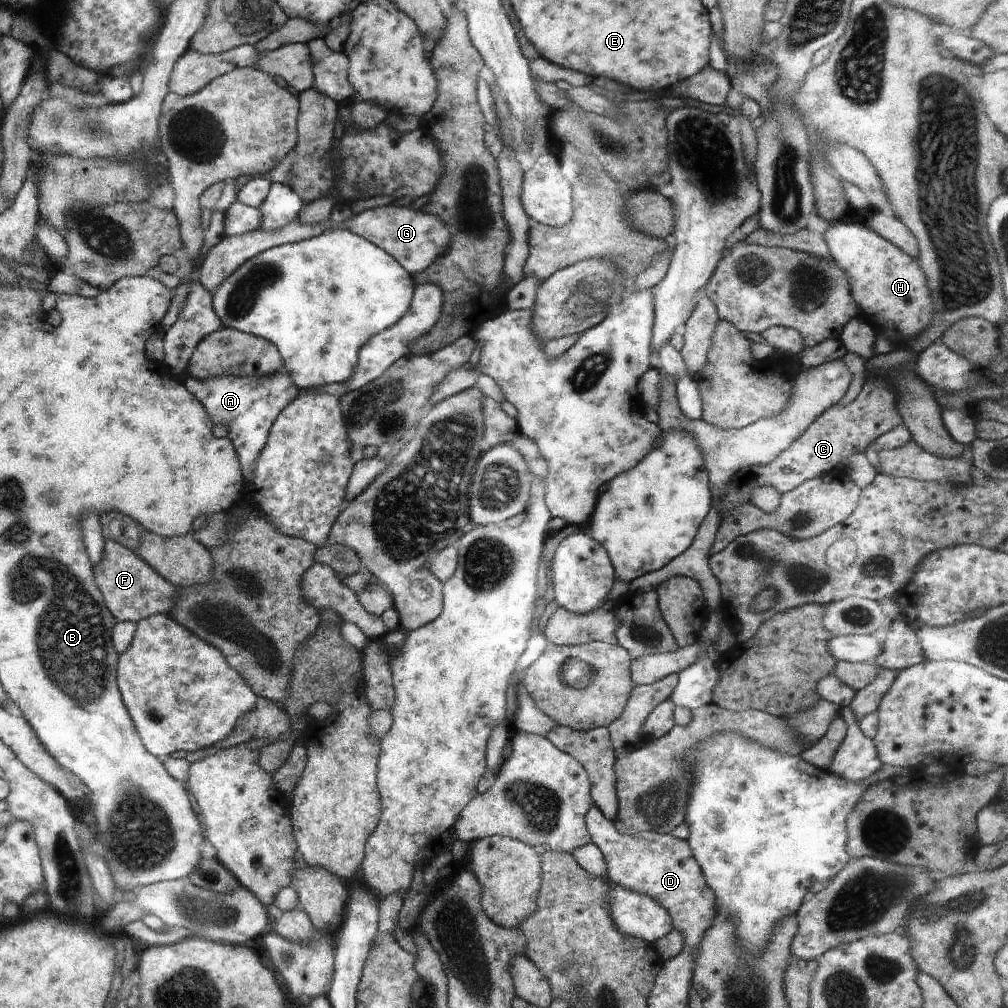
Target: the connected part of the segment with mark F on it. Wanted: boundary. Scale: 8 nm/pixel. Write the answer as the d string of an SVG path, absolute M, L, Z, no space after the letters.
M112 539L106 540L103 559L95 564L94 571L105 605L118 622L130 621L138 624L139 620L148 619L152 615L170 613L175 606L177 587L160 576L136 552Z

